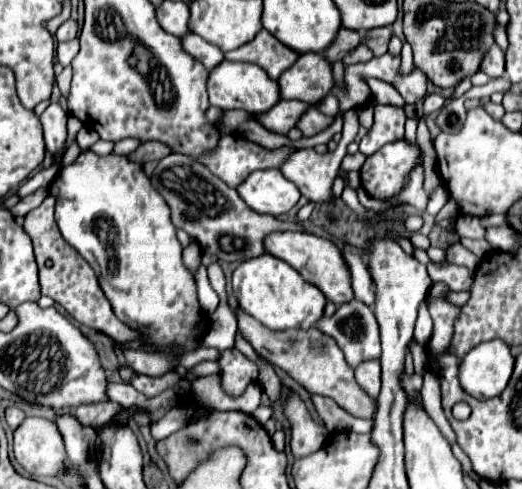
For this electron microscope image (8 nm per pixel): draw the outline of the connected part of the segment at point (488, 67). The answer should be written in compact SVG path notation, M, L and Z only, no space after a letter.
M493 44L489 48L489 52L485 54L485 58L481 62L481 70L491 78L501 78L505 74L503 72L503 50L497 44Z

